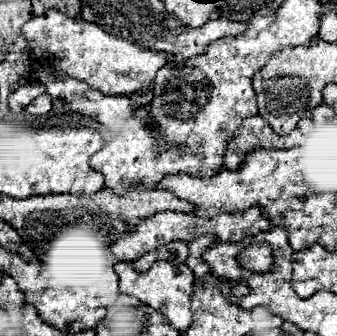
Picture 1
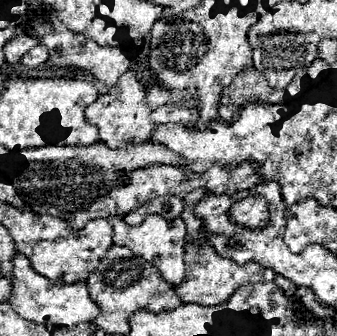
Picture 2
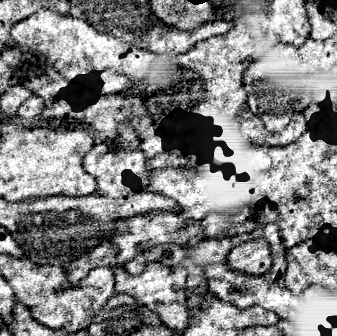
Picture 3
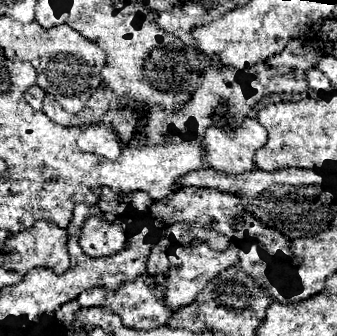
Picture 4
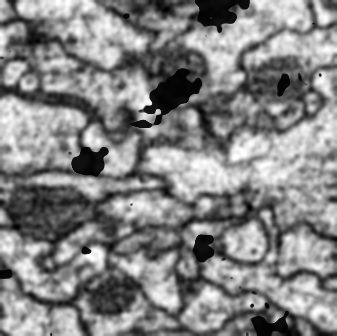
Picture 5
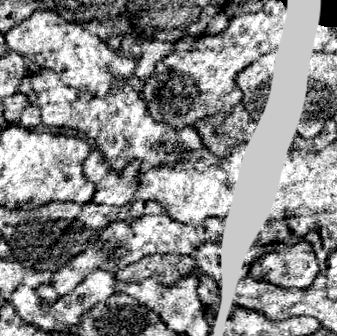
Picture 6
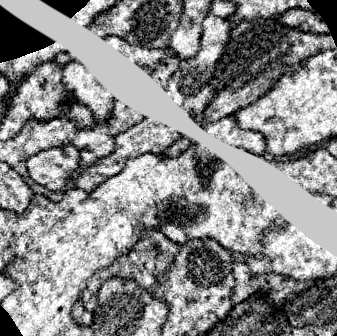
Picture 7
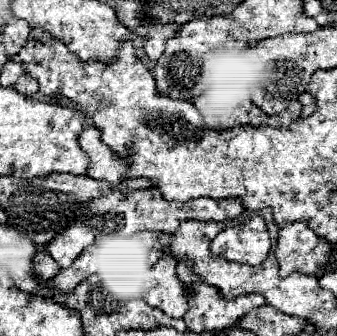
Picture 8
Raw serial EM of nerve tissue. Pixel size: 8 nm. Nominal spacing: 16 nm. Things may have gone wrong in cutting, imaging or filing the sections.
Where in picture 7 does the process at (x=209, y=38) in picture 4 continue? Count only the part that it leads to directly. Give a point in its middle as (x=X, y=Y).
(x=299, y=250)

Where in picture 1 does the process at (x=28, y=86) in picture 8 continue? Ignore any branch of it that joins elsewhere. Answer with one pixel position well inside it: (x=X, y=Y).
(x=43, y=105)

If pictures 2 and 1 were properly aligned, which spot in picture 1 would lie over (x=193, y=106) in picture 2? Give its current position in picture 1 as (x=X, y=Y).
(x=198, y=153)

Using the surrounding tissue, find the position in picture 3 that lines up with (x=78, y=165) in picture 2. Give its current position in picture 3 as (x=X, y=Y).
(x=77, y=214)

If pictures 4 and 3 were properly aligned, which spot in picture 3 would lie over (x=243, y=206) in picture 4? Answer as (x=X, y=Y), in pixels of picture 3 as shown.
(x=108, y=231)

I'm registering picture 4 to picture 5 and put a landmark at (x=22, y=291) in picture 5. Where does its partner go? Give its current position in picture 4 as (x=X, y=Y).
(x=323, y=290)

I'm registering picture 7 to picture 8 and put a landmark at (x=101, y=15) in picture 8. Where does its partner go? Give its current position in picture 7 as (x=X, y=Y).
(x=302, y=269)

